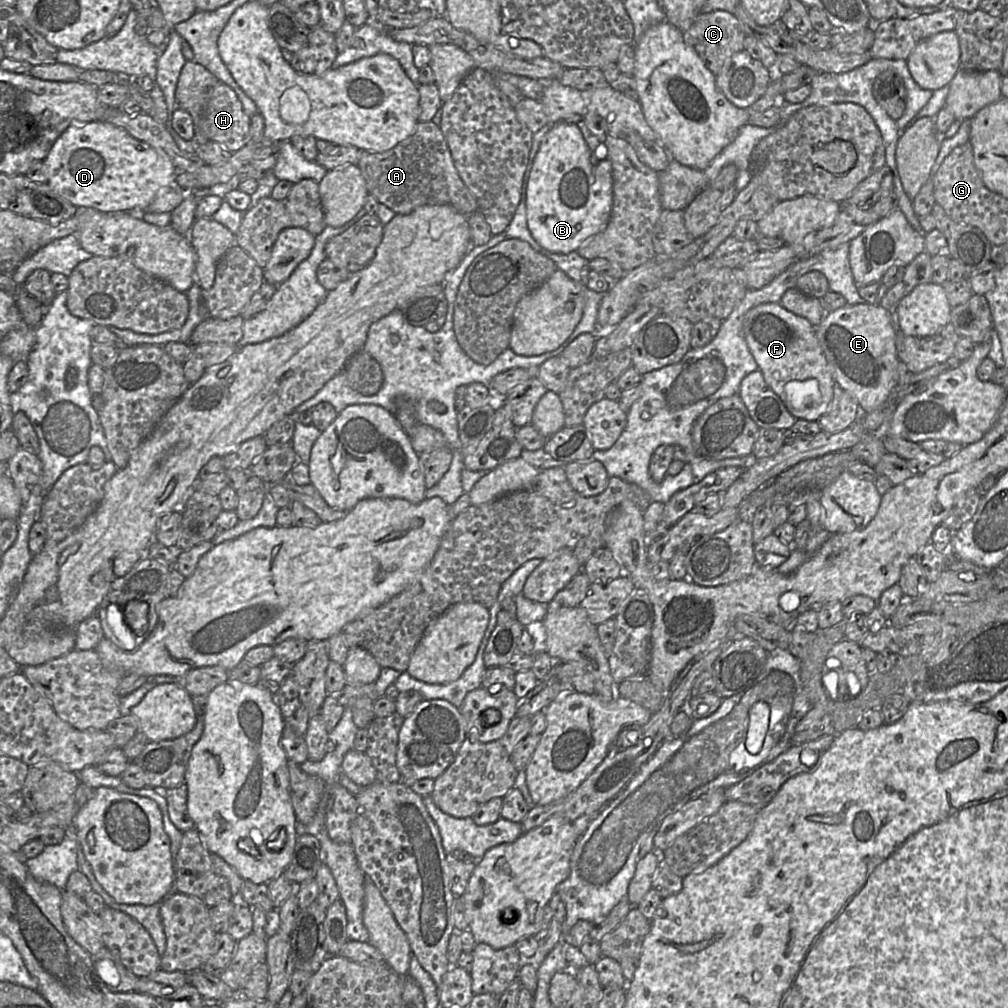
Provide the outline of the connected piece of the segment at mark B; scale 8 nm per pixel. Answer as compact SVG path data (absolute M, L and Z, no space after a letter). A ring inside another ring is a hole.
M552 124L540 142L526 187L527 227L533 239L552 253L577 251L606 227L612 204L610 161L595 158L575 124Z

